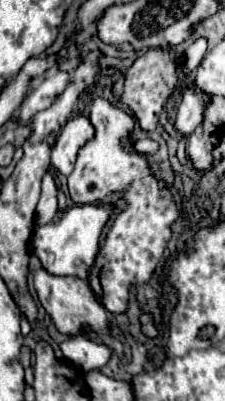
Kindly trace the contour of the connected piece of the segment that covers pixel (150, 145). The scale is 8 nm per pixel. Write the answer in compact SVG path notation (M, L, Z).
M149 137L139 140L131 139L130 145L139 154L154 154L154 152L158 152L158 142Z

